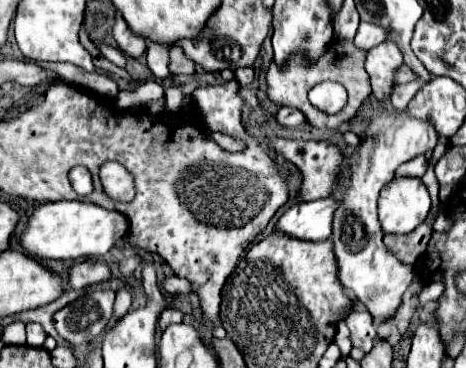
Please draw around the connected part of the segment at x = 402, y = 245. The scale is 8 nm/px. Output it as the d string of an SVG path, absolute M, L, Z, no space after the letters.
M426 223L418 225L418 229L414 229L414 233L408 233L402 237L384 235L386 249L392 251L404 263L416 263L424 255L428 241L430 241L430 227Z

